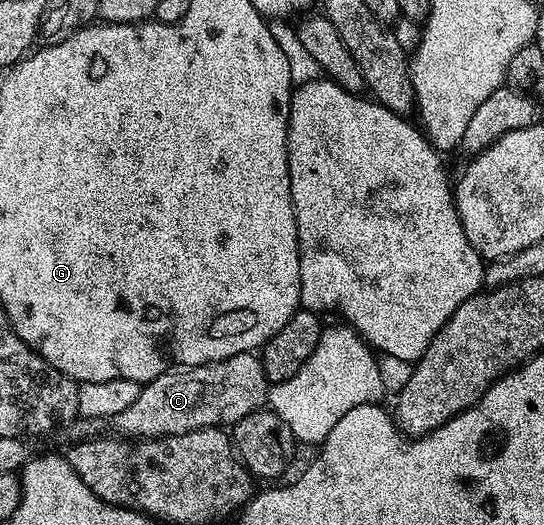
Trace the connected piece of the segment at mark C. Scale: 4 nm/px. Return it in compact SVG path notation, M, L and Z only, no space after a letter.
M256 353L231 356L206 366L170 368L140 387L131 406L111 418L118 435L126 439L166 438L201 430L204 426L228 427L251 412L262 409L271 383Z

